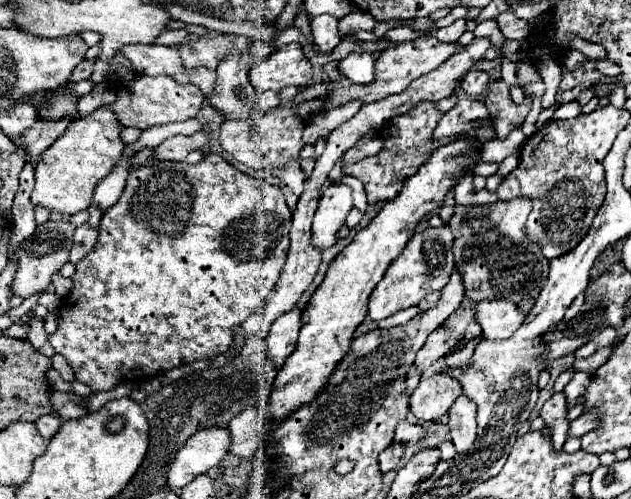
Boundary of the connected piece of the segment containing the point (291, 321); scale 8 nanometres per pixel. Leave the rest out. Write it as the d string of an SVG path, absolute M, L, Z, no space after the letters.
M297 306L273 322L271 332L267 336L267 356L277 370L283 366L287 356L295 350L299 328L301 328L301 312Z

